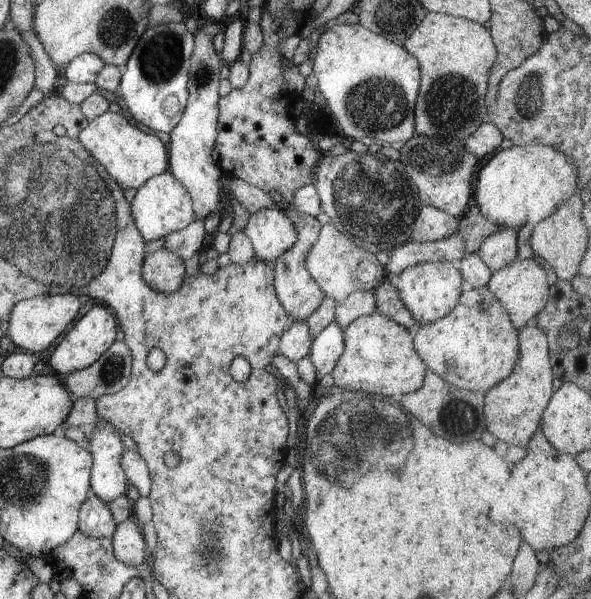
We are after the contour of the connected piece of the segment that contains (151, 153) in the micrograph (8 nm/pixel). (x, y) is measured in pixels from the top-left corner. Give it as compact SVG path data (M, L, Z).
M107 111L98 116L78 134L78 141L103 165L109 176L123 189L138 189L150 178L168 170L168 148L159 137L143 132L123 114Z

